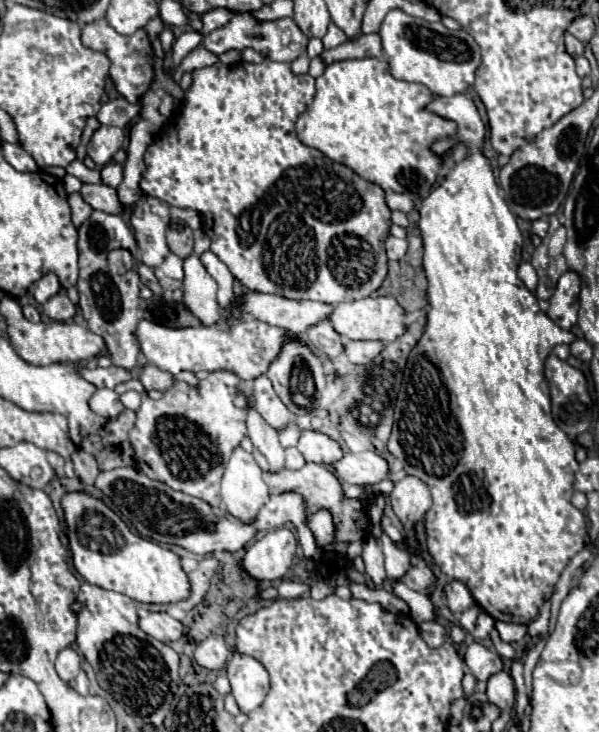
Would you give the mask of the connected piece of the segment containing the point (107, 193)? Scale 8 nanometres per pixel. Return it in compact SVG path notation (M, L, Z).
M82 185L80 195L82 195L82 199L86 199L86 203L92 209L98 209L104 213L120 213L122 211L116 189L112 189L108 185Z

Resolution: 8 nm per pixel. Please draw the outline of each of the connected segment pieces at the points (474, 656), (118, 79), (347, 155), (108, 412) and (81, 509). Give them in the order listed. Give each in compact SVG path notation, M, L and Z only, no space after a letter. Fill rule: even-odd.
M476 641L472 645L468 645L464 661L478 681L488 681L490 675L496 675L498 671L504 669L500 655L492 653L482 643L476 643Z
M104 19L100 21L94 21L94 23L88 23L82 27L82 43L94 51L104 51L112 63L110 67L110 77L116 85L116 89L130 101L138 101L150 87L152 83L152 57L154 57L154 51L152 51L152 45L150 45L150 39L146 35L144 29L138 29L134 35L120 35L116 33Z
M366 57L366 59L338 61L328 65L324 75L316 79L314 101L298 117L296 133L304 145L314 147L322 151L328 159L350 167L362 179L376 183L382 189L424 197L434 187L438 171L442 167L442 159L430 151L430 145L438 137L448 137L456 131L456 125L452 121L426 111L426 103L430 103L432 97L434 95L420 83L394 79L388 71L386 61L382 59Z
M98 389L90 401L88 401L90 409L96 413L96 415L102 415L106 419L116 419L120 415L120 411L124 409L124 405L120 403L120 397L116 391L112 389Z
M68 491L60 503L68 527L68 545L74 569L90 585L128 595L134 601L134 611L137 611L139 619L150 611L159 613L162 603L176 603L188 597L188 577L180 567L178 555L171 549L141 537L114 511L110 511L102 499L96 499L86 491ZM94 517L100 517L100 523L94 523ZM108 525L114 529L110 531L110 537L106 535Z

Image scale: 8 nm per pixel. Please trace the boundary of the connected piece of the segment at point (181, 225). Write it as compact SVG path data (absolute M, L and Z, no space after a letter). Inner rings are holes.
M172 219L166 231L168 237L168 247L174 255L178 255L180 259L186 259L192 253L192 229L188 227L188 223L180 221L180 219Z

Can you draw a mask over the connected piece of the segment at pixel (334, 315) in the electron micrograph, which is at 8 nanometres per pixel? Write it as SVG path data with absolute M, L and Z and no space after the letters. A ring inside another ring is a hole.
M366 297L366 299L358 299L352 303L340 303L334 307L334 311L330 313L330 323L334 327L334 331L338 331L340 335L354 339L354 341L394 341L396 337L400 337L404 333L404 311L402 307L396 303L394 297Z

